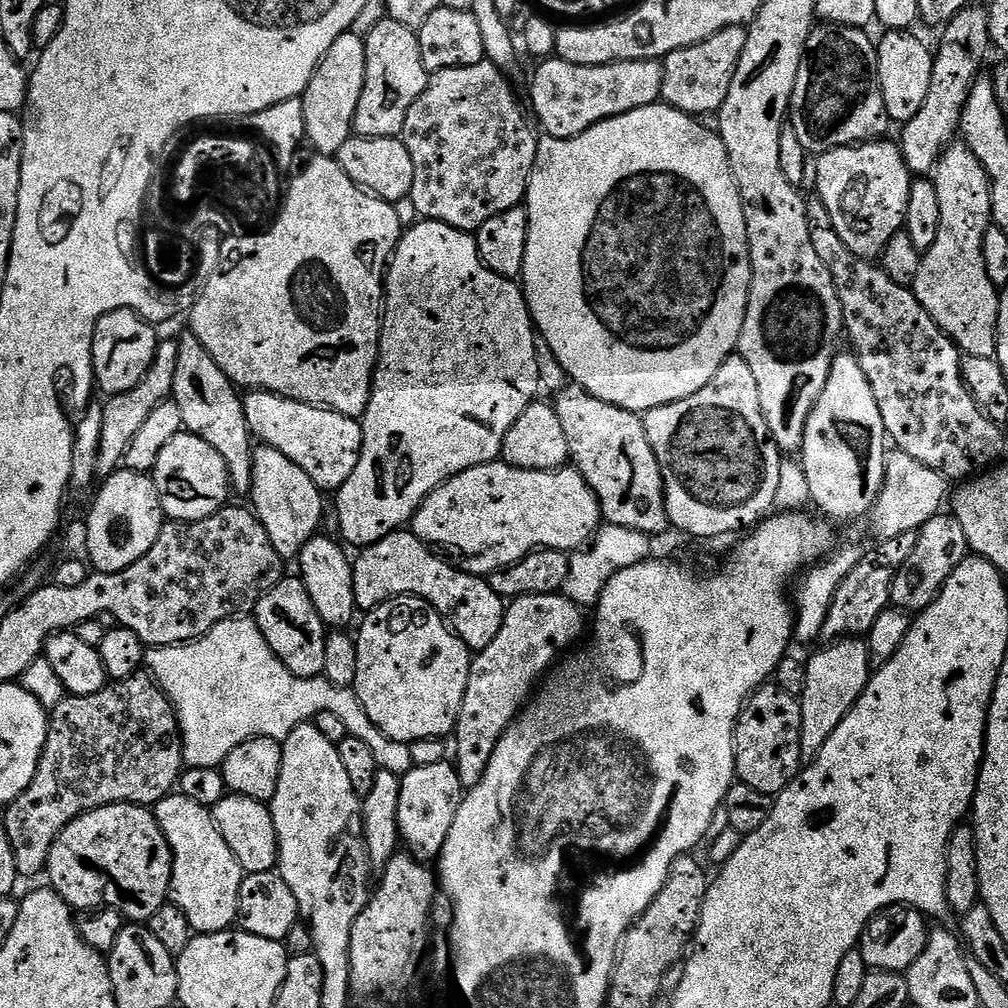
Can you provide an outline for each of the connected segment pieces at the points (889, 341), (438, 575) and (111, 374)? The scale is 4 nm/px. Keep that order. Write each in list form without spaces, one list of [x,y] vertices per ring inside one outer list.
[[[819,198],[808,200],[808,221],[810,242],[814,242],[814,251],[834,278],[834,290],[838,290],[844,311],[846,340],[852,343],[850,348],[858,358],[858,366],[862,366],[862,374],[866,374],[870,390],[874,390],[887,439],[891,443],[893,440],[896,443],[893,445],[899,451],[910,454],[910,458],[922,462],[922,466],[930,466],[930,470],[942,474],[949,482],[964,482],[991,469],[1004,452],[1005,429],[993,422],[970,394],[962,378],[960,349],[920,305],[912,288],[898,286],[898,282],[894,282],[894,278],[890,278],[890,274],[886,274],[879,263],[854,255],[850,246],[838,238],[830,210],[826,210]]]
[[[412,531],[392,532],[357,556],[360,557],[355,557],[352,566],[357,609],[377,608],[393,596],[417,596],[448,621],[457,638],[473,653],[490,646],[498,630],[502,630],[506,604],[501,596],[494,594],[487,579],[464,572],[422,543]]]
[[[128,308],[107,312],[96,321],[92,339],[92,375],[97,389],[104,391],[105,397],[117,396],[126,390],[134,390],[138,382],[150,370],[158,343],[157,329],[137,312]]]

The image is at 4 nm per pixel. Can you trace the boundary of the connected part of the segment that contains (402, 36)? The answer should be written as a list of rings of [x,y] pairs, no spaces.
[[[386,19],[370,30],[364,45],[366,82],[362,86],[362,98],[358,98],[358,110],[352,123],[355,135],[370,138],[399,137],[406,126],[406,114],[410,114],[410,106],[414,106],[414,102],[418,102],[426,90],[430,75],[422,62],[417,29]]]

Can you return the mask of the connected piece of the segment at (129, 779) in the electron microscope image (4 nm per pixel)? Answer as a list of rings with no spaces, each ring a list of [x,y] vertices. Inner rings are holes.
[[[137,674],[125,680],[113,680],[98,694],[86,694],[85,696],[65,695],[58,706],[51,709],[48,718],[48,733],[46,734],[46,746],[42,750],[42,758],[30,786],[19,796],[13,804],[3,809],[2,818],[6,822],[6,834],[10,838],[10,850],[14,850],[14,866],[18,866],[21,877],[36,876],[48,867],[48,855],[50,846],[62,834],[62,830],[70,822],[74,822],[84,812],[92,812],[95,808],[101,808],[107,804],[139,804],[141,806],[154,806],[160,800],[173,795],[174,789],[179,785],[180,774],[185,767],[184,745],[180,738],[180,723],[176,720],[174,706],[168,700],[168,695],[160,688],[160,685],[148,674]]]

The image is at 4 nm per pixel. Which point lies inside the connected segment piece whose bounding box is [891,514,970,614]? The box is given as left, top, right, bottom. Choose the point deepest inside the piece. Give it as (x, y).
(941, 546)

